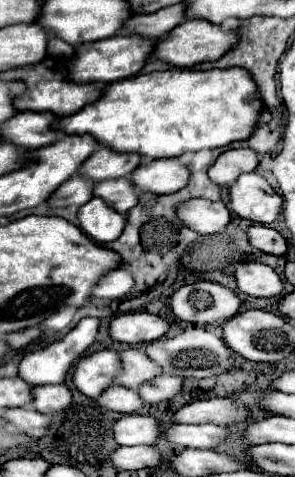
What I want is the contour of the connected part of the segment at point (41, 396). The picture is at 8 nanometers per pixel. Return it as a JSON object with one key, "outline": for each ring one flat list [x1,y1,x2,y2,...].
{"outline":[[41,385,35,387,33,407,41,413,57,413,61,409,67,409,73,401,71,391,67,385]]}

